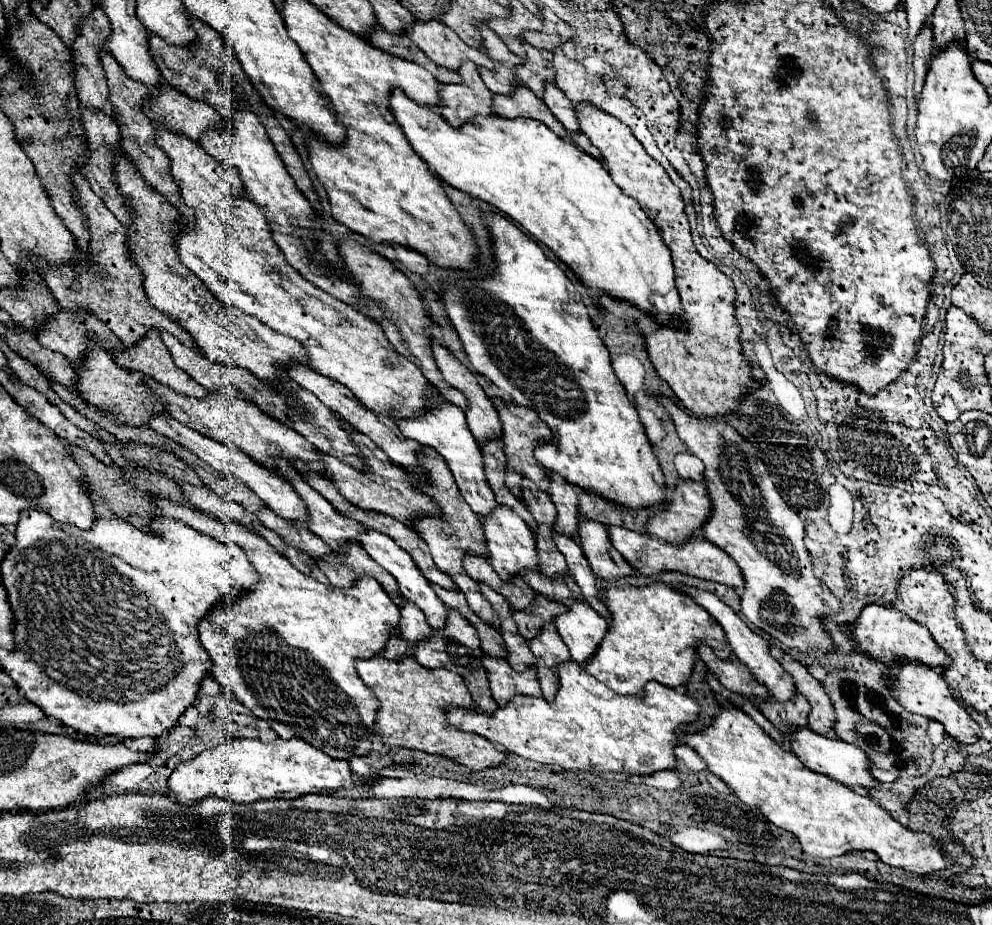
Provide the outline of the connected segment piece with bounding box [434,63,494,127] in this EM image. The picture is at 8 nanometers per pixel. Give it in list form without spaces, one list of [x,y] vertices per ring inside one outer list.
[[[464,63],[460,67],[460,77],[464,79],[462,85],[442,85],[440,95],[442,105],[434,107],[436,115],[448,121],[452,127],[460,127],[472,121],[476,115],[490,117],[492,111],[492,91],[480,79],[480,73],[474,63]]]

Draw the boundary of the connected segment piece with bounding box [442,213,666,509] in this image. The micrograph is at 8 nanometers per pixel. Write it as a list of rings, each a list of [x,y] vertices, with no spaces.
[[[486,213],[484,221],[492,233],[496,273],[484,279],[460,277],[456,285],[446,287],[446,293],[442,295],[446,313],[466,347],[474,371],[510,393],[518,405],[534,409],[538,417],[548,423],[556,443],[536,447],[536,459],[542,467],[624,509],[642,509],[664,503],[664,473],[652,453],[652,445],[644,433],[636,407],[612,369],[610,353],[594,329],[586,305],[580,303],[578,291],[566,273],[512,221],[494,213]]]

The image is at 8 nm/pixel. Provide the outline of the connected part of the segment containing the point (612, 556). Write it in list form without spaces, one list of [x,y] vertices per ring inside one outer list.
[[[582,521],[578,527],[578,541],[592,571],[606,581],[636,575],[638,571],[614,549],[608,529],[596,521]]]

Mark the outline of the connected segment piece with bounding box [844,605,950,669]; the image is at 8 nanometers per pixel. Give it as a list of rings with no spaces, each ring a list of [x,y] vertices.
[[[866,605],[858,621],[852,625],[846,625],[844,629],[850,631],[850,635],[858,641],[860,649],[868,651],[874,659],[882,661],[884,665],[892,665],[902,659],[916,659],[932,669],[946,669],[950,665],[950,659],[940,649],[940,645],[932,639],[930,631],[900,611],[894,611],[882,605]]]

